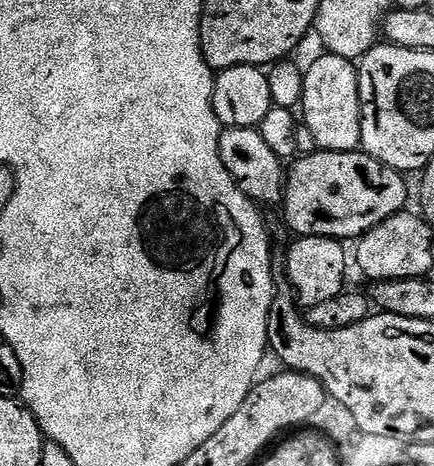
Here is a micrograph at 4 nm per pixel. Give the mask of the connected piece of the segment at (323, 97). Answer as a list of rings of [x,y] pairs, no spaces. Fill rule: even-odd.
[[[322,54],[304,72],[304,94],[300,105],[301,119],[312,130],[319,149],[324,152],[356,152],[362,142],[362,103],[358,89],[355,61]]]

